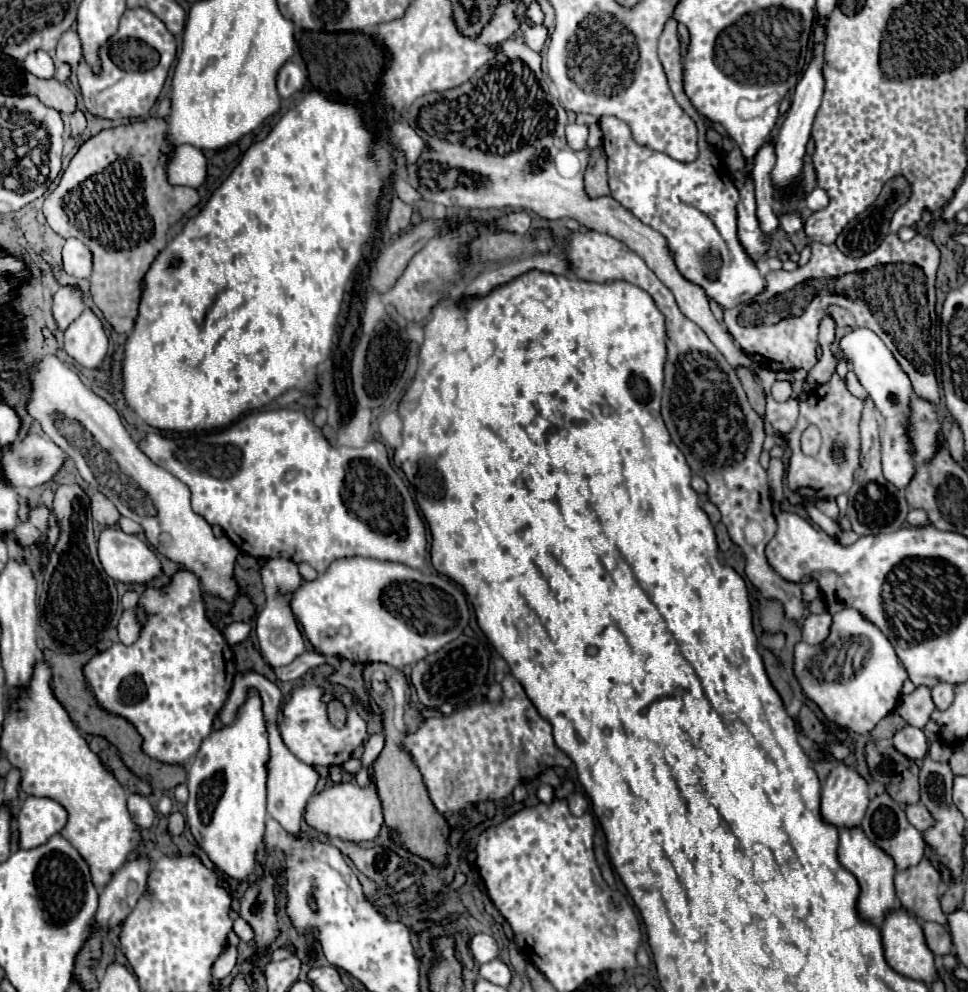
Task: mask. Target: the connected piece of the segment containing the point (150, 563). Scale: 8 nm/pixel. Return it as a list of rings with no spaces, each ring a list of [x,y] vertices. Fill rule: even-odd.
[[[106,527],[98,537],[98,555],[104,571],[122,583],[150,583],[160,573],[160,561],[144,541],[120,529]]]

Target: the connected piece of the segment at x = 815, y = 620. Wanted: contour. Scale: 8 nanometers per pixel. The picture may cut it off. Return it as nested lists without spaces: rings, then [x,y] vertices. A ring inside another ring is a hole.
[[[820,613],[820,615],[808,615],[802,623],[802,641],[810,645],[818,645],[828,637],[832,617],[830,613]]]

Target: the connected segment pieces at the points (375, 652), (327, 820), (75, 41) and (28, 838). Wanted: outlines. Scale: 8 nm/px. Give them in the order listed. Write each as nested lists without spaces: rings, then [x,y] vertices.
[[[366,557],[338,559],[318,579],[302,581],[290,605],[320,653],[354,663],[382,661],[398,669],[458,639],[470,621],[466,595],[450,579]]]
[[[340,783],[330,785],[322,789],[320,793],[314,793],[306,807],[304,807],[304,821],[316,829],[318,833],[324,833],[328,837],[340,837],[344,841],[374,841],[382,827],[382,803],[378,799],[376,787],[368,783],[366,787],[358,787],[354,783]]]
[[[74,29],[66,31],[60,37],[58,47],[56,47],[56,57],[58,57],[58,61],[68,63],[70,67],[76,67],[80,63],[80,59],[82,59],[82,45],[80,45],[78,33]]]
[[[26,797],[18,813],[20,849],[34,849],[46,843],[66,825],[66,809],[48,797]]]

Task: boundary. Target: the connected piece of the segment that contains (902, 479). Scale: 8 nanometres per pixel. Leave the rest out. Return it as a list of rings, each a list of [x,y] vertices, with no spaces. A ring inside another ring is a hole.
[[[852,329],[840,339],[840,353],[848,361],[850,369],[856,373],[860,385],[866,389],[868,397],[874,401],[878,409],[878,417],[882,421],[880,427],[880,453],[882,453],[882,473],[884,477],[898,489],[904,489],[912,475],[914,475],[914,463],[912,463],[912,449],[906,435],[908,425],[908,403],[912,393],[908,375],[900,369],[888,347],[882,343],[878,335],[874,335],[868,329]]]

